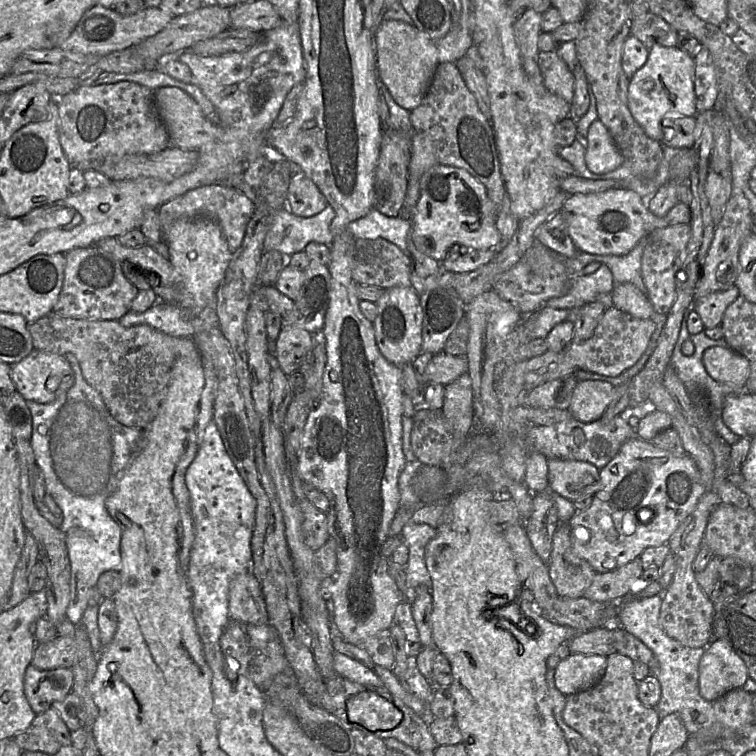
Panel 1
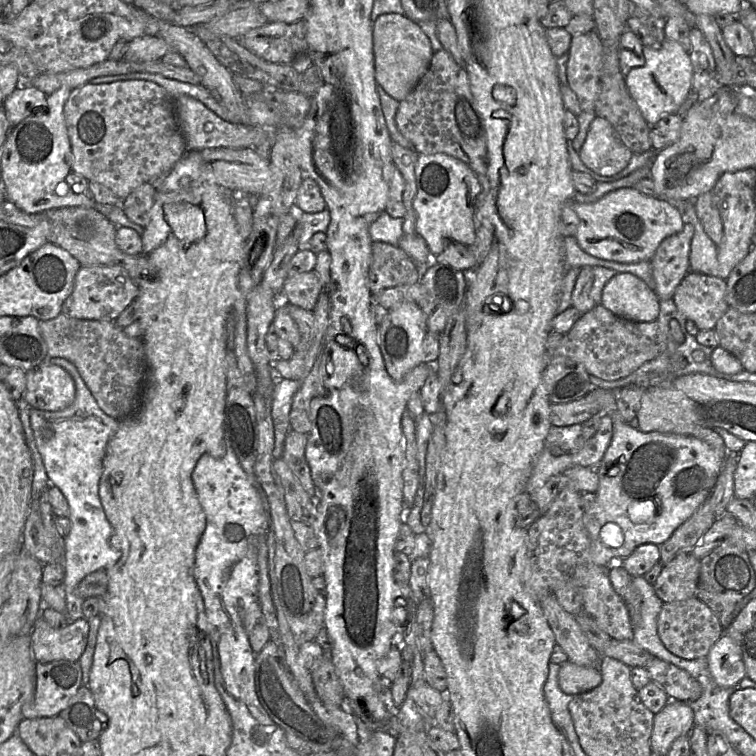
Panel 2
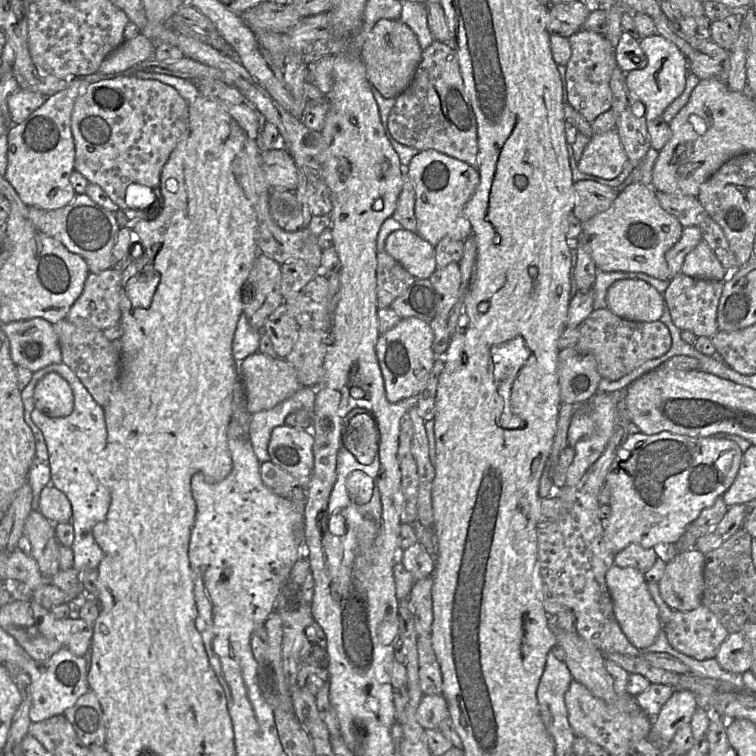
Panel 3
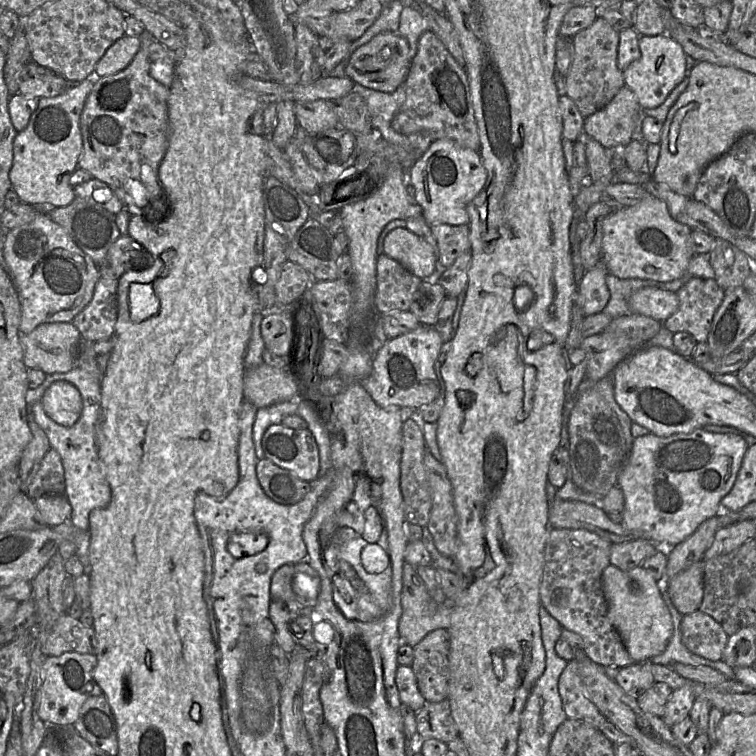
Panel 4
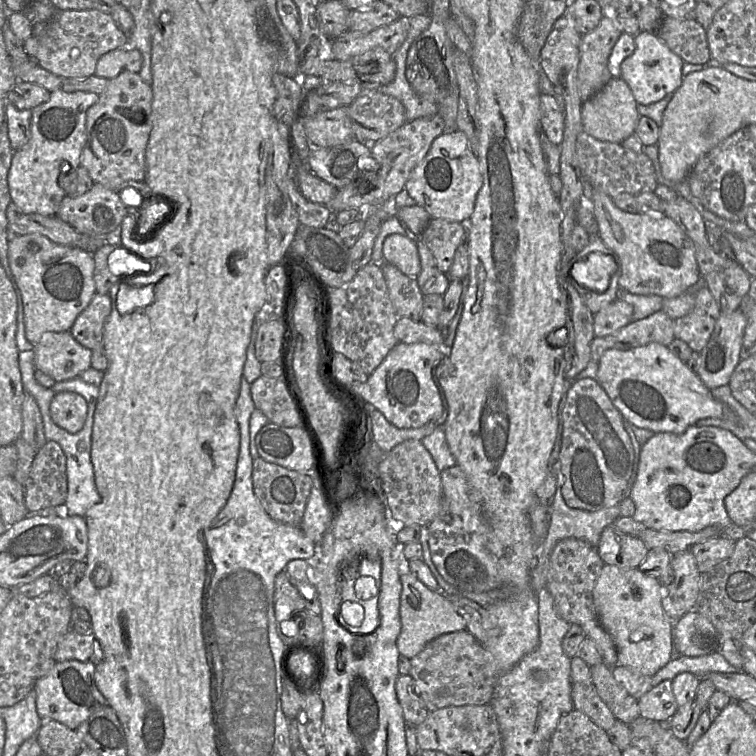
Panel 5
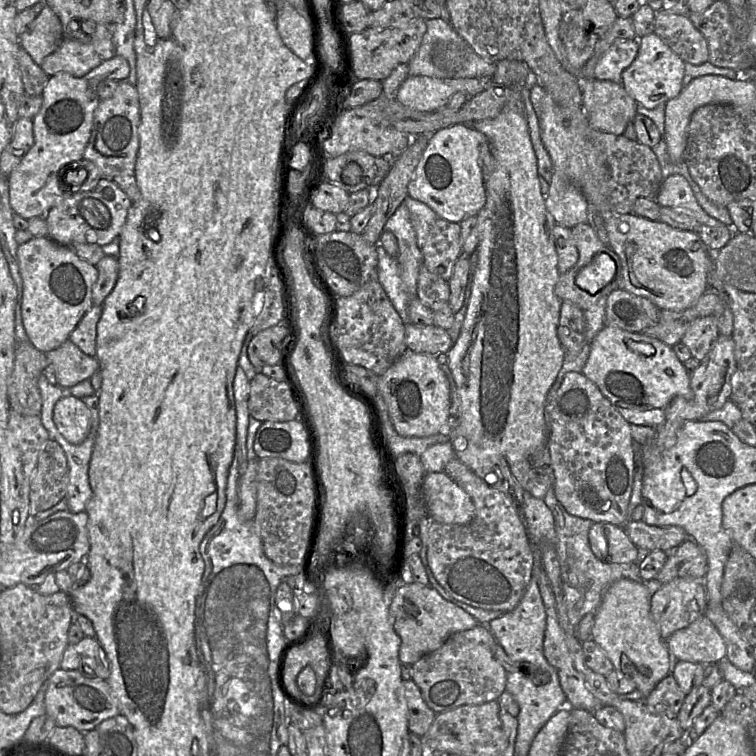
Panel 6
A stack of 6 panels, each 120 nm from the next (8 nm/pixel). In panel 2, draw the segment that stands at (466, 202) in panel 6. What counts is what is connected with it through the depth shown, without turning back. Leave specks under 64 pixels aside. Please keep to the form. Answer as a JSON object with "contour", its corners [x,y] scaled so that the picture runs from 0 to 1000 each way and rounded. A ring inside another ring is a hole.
{"contour":[[[587,202],[554,204],[549,221],[552,254],[548,262],[550,307],[565,320],[571,337],[582,336],[598,321],[627,321],[628,266],[636,245],[612,213]]]}

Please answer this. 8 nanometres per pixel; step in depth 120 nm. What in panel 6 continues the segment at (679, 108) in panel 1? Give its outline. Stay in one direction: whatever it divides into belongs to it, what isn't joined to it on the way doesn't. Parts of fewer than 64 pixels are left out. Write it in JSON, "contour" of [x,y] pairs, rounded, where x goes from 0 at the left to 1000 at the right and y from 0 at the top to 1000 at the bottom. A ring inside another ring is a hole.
{"contour":[[[866,44],[843,50],[845,67],[837,83],[823,97],[823,111],[840,134],[856,144],[896,128],[903,118],[905,81],[902,81]]]}

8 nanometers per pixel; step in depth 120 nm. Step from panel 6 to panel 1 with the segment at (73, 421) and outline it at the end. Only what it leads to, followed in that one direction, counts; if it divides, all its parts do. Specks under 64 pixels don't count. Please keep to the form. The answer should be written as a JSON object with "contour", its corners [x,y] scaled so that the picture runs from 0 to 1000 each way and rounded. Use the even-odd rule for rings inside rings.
{"contour":[[[45,462],[28,478],[15,481],[13,499],[21,517],[32,526],[53,534],[71,530],[98,507],[98,493],[85,470]]]}

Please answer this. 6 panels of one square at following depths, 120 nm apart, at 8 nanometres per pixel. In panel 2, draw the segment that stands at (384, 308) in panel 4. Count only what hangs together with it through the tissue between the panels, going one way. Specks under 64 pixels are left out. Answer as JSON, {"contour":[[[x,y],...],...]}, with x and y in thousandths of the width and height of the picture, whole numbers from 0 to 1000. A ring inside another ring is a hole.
{"contour":[[[511,320],[492,321],[492,341],[487,361],[493,388],[530,377],[545,377],[558,366],[558,357],[528,325]]]}

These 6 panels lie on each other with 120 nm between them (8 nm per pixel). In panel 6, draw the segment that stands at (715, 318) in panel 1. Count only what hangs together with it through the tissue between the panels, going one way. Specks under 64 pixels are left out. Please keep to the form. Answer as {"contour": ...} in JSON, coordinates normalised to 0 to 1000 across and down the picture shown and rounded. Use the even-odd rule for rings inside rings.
{"contour":[[[943,417],[925,419],[907,437],[899,454],[911,462],[915,474],[927,479],[950,443],[950,434]]]}

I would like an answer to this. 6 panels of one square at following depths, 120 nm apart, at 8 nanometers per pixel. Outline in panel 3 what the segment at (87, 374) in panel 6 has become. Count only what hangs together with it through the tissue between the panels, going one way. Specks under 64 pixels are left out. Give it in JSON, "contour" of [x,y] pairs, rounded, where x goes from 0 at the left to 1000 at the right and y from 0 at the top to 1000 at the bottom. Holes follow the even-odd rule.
{"contour":[[[57,421],[1,429],[13,455],[13,470],[19,481],[48,492],[67,481],[82,480],[82,468],[70,430]]]}

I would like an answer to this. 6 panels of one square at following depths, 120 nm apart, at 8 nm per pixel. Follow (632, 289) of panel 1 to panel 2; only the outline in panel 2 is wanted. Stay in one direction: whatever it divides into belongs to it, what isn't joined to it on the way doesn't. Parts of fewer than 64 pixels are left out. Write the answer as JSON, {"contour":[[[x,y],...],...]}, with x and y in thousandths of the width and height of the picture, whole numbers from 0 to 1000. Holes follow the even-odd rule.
{"contour":[[[816,361],[800,376],[795,402],[813,418],[837,426],[868,425],[873,413],[868,388],[833,361]]]}

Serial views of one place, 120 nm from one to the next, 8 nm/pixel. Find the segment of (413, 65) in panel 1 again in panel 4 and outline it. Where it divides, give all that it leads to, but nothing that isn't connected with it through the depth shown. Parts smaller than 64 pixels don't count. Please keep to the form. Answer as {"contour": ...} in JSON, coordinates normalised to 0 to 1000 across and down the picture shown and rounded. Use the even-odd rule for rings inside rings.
{"contour":[[[504,42],[462,74],[456,101],[481,115],[519,123],[536,108],[544,82],[538,52],[525,42]]]}

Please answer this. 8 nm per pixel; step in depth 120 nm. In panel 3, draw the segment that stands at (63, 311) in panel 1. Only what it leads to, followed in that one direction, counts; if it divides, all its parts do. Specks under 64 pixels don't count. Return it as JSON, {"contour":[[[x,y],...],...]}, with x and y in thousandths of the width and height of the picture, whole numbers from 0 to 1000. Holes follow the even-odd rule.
{"contour":[[[161,357],[118,361],[110,385],[94,405],[89,422],[108,435],[138,438],[160,422]]]}

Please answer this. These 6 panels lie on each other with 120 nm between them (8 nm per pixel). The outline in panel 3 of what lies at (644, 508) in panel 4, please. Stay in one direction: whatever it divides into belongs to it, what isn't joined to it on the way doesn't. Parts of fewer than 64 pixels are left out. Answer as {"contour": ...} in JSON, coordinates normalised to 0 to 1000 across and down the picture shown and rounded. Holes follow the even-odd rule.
{"contour":[[[885,570],[865,575],[832,571],[802,628],[810,675],[806,685],[796,687],[803,724],[815,733],[833,720],[845,720],[854,726],[892,722],[927,676],[942,669],[948,657],[964,647],[976,626],[981,603],[983,597],[976,587],[960,579],[913,578]]]}

